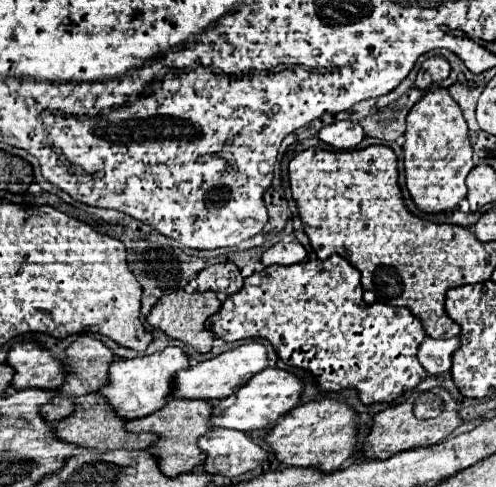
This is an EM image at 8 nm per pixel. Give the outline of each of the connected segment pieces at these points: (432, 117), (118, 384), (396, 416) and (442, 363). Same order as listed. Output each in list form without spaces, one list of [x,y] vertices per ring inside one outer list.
[[[431,85],[425,95],[421,97],[421,101],[417,101],[409,115],[407,115],[407,131],[405,131],[405,145],[403,145],[403,155],[405,155],[405,175],[407,175],[407,189],[413,197],[413,201],[417,203],[417,207],[425,213],[439,213],[439,211],[447,211],[447,209],[455,209],[459,205],[459,201],[467,195],[467,187],[465,187],[465,177],[467,173],[475,167],[473,165],[473,151],[471,151],[471,143],[469,143],[469,135],[467,135],[467,123],[463,119],[461,107],[457,105],[457,101],[447,93],[447,89],[439,87],[439,85]]]
[[[165,347],[159,353],[143,355],[135,359],[117,359],[111,365],[109,383],[99,393],[107,397],[107,401],[111,403],[111,407],[119,417],[123,419],[145,417],[153,411],[159,411],[169,401],[177,371],[187,369],[189,365],[191,365],[189,357],[179,347]]]
[[[433,387],[431,393],[439,393],[441,401],[443,401],[443,411],[439,417],[435,419],[419,419],[415,417],[413,413],[413,407],[415,407],[415,399],[419,399],[419,393],[411,395],[407,401],[399,403],[399,405],[393,405],[381,413],[377,413],[373,417],[373,427],[371,427],[371,433],[363,445],[363,451],[369,459],[387,459],[399,451],[405,451],[405,449],[411,449],[411,447],[421,447],[421,445],[433,445],[433,443],[439,443],[443,439],[447,439],[449,435],[455,433],[455,429],[463,423],[461,415],[459,415],[459,405],[457,401],[449,395],[447,389],[443,387]]]
[[[427,337],[419,345],[417,357],[419,357],[423,369],[429,375],[441,375],[441,373],[451,369],[453,353],[459,349],[459,345],[461,345],[459,337],[453,337],[453,339],[433,339],[433,337]]]

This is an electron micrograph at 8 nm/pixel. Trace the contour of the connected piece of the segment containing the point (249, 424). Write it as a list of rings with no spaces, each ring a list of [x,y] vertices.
[[[267,367],[265,371],[257,373],[255,377],[245,383],[237,393],[217,401],[213,407],[213,427],[225,427],[225,429],[239,429],[239,431],[259,431],[259,429],[273,429],[281,417],[297,407],[299,397],[303,393],[303,381],[295,373],[289,373],[285,369]]]

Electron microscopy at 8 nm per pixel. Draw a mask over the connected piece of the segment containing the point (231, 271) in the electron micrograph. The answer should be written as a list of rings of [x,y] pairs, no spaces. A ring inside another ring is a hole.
[[[217,263],[197,275],[197,291],[215,291],[221,295],[237,293],[243,287],[241,271],[235,263]]]

